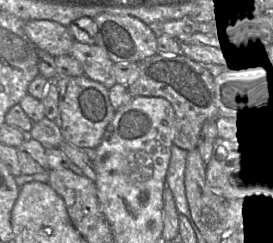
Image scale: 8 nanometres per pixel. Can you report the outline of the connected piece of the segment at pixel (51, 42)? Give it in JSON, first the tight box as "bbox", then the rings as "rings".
{"bbox":[24,20,75,57],"rings":[[[32,20],[24,25],[24,31],[31,42],[53,57],[69,55],[75,42],[67,27],[49,20]]]}

